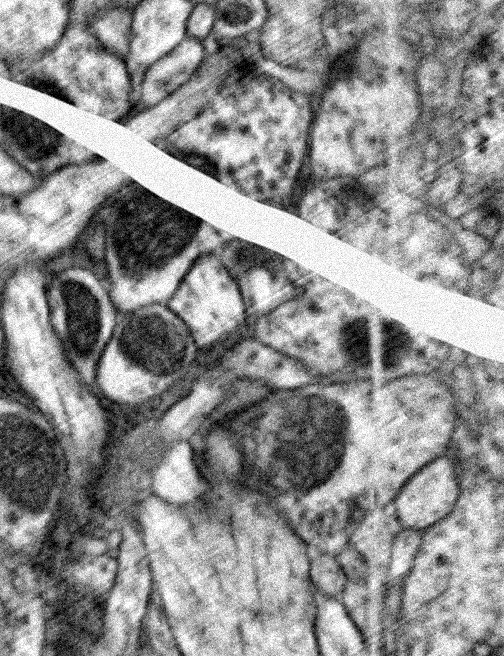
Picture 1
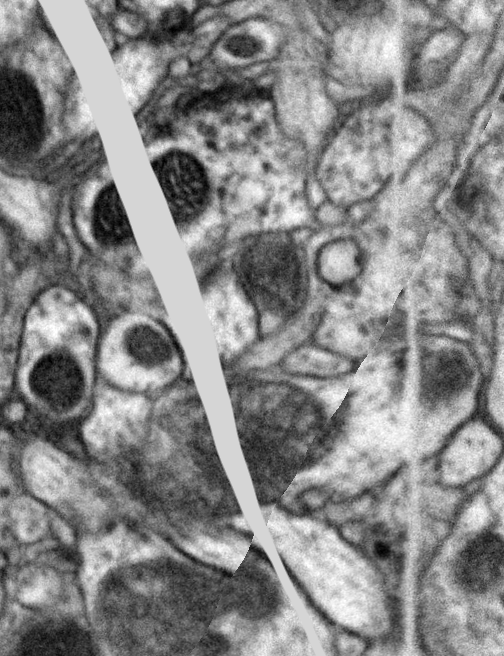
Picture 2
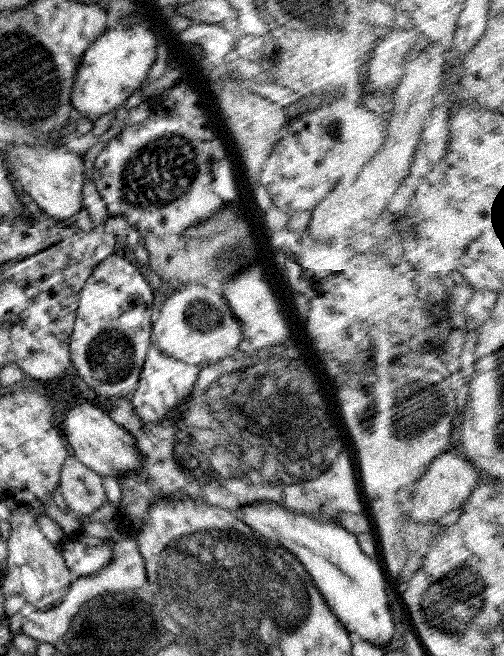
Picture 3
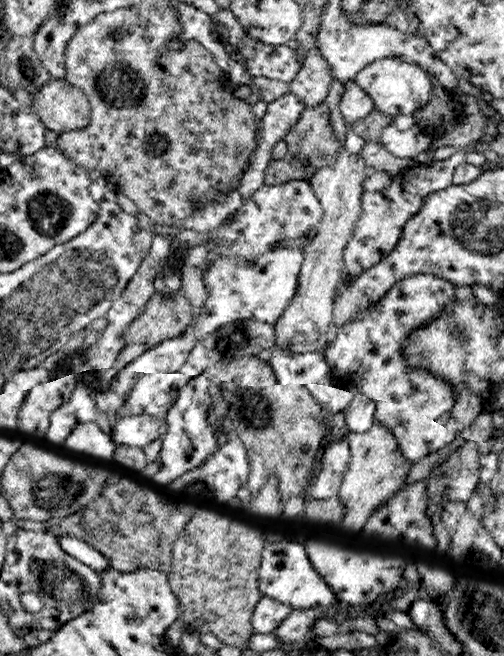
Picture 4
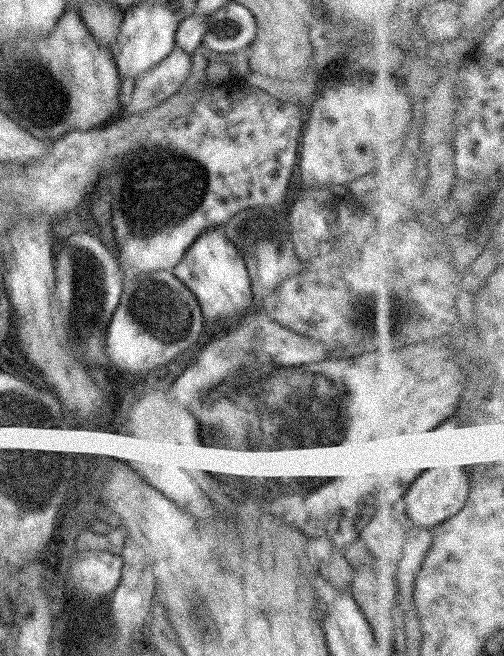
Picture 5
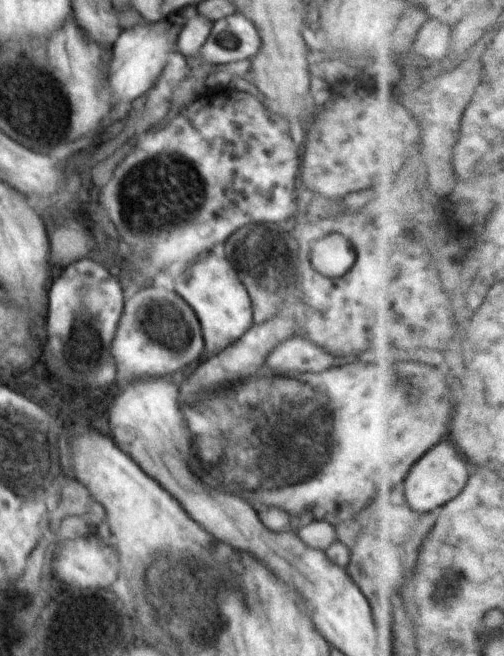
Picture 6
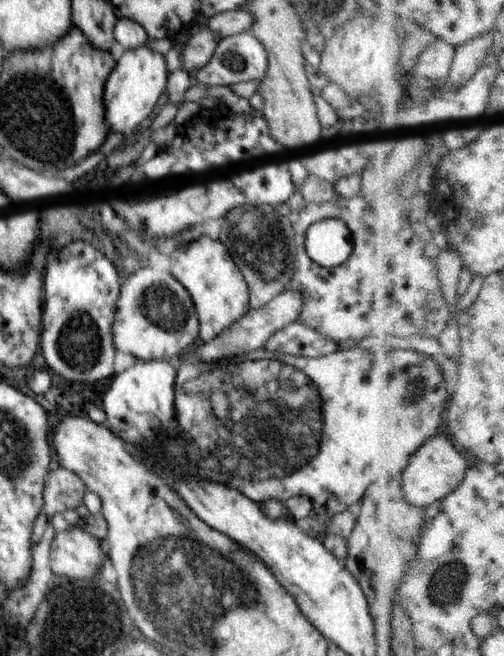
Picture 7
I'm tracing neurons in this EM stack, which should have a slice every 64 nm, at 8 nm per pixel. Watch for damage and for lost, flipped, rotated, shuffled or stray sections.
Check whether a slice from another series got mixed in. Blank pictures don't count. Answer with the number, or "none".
4

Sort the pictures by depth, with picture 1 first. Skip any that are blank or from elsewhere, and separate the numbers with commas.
1, 5, 6, 7, 2, 3

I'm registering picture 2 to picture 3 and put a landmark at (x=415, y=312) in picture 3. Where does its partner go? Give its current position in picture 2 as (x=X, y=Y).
(x=439, y=281)

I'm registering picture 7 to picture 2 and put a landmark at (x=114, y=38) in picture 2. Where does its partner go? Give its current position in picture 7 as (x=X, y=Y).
(x=111, y=49)

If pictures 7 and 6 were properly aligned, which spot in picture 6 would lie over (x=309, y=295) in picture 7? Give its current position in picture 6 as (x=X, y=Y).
(x=312, y=307)

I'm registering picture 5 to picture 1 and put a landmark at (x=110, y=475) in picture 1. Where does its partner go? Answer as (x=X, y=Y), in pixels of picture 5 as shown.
(x=116, y=470)

